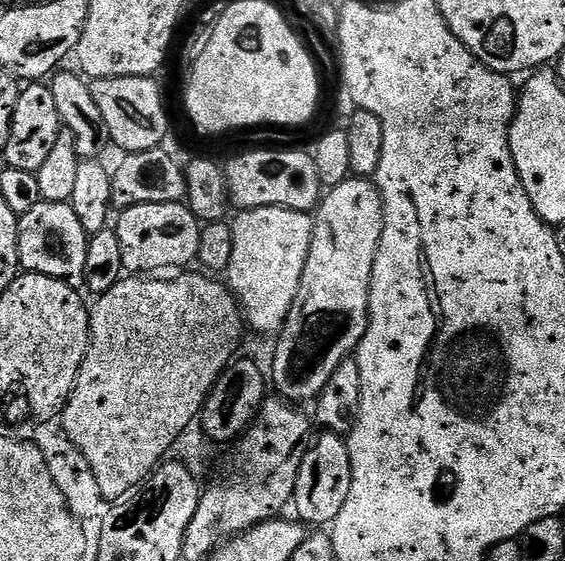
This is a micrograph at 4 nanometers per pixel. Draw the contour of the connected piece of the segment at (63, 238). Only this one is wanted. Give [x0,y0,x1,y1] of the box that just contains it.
[17,202,90,284]

